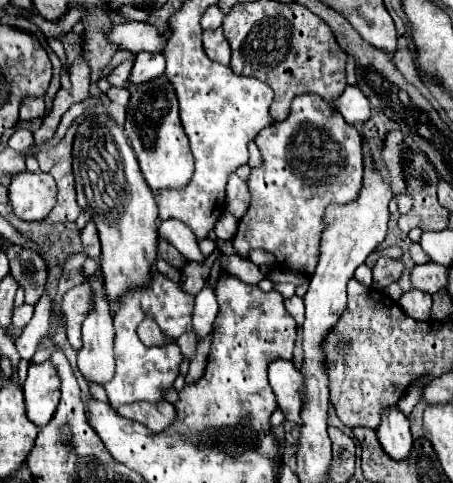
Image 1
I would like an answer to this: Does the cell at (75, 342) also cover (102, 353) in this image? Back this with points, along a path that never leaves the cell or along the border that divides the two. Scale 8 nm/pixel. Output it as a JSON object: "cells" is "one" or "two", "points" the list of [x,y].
{"cells":"two","points":[[78,351],[83,346],[81,329],[87,313],[91,310],[91,305],[93,305],[91,288],[86,281]]}

